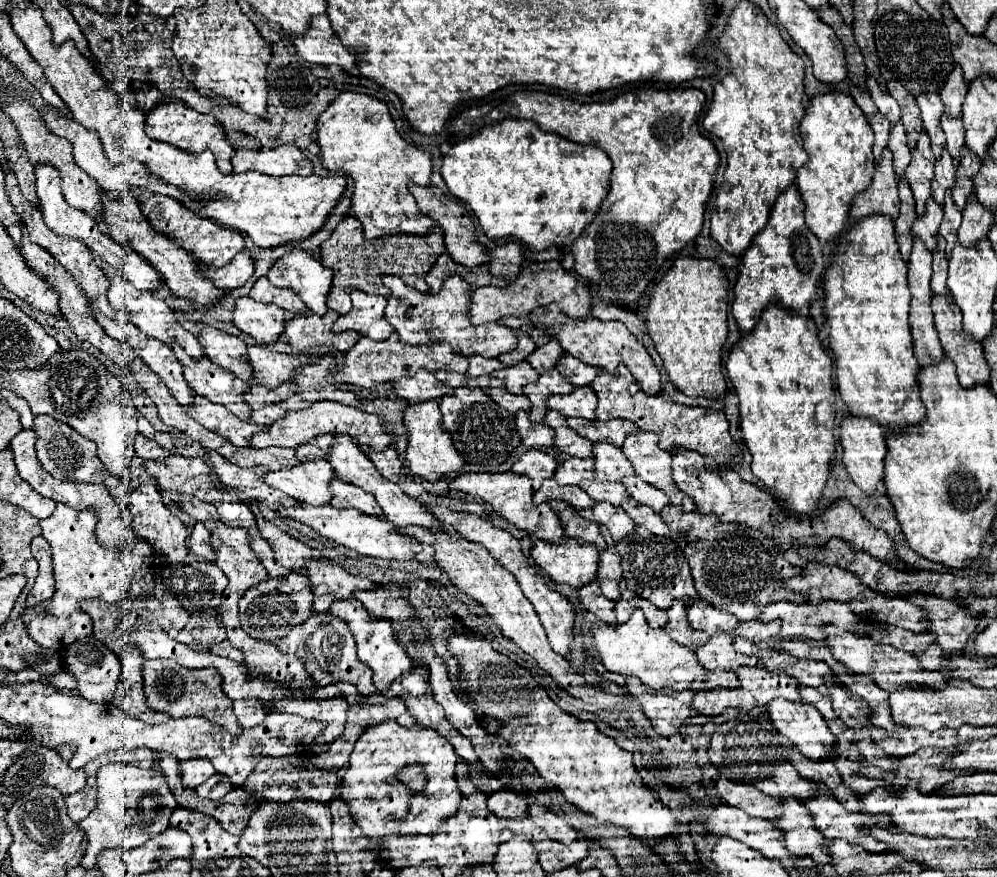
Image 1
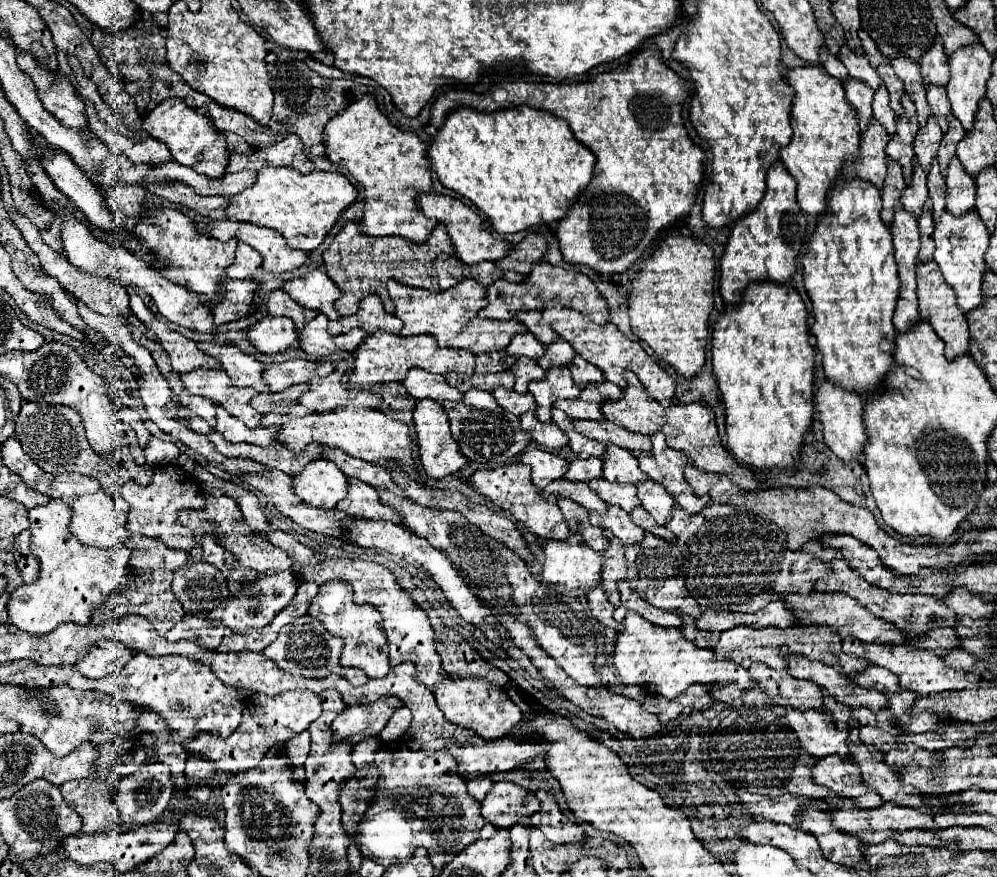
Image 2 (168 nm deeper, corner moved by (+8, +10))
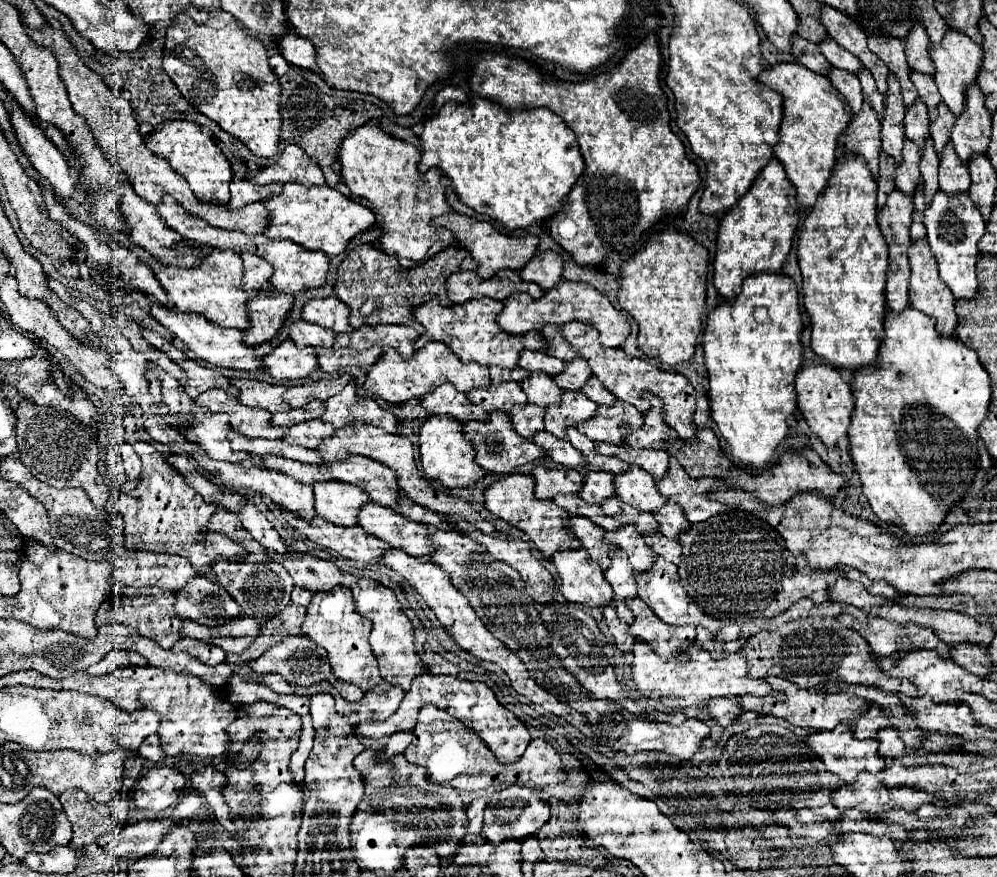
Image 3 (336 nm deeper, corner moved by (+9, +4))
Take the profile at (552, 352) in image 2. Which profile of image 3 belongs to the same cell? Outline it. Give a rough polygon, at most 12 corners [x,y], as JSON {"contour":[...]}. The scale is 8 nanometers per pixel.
{"contour":[[583,357],[565,363],[565,371],[553,381],[579,391],[591,375]]}

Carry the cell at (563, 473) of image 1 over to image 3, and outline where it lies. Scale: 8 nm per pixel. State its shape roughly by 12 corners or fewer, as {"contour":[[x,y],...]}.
{"contour":[[589,471],[579,497],[587,503],[601,503],[615,495],[611,473]]}

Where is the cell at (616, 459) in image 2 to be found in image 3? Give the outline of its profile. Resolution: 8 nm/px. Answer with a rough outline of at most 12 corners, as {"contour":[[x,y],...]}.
{"contour":[[635,465],[615,475],[619,499],[655,511],[667,499],[655,479]]}

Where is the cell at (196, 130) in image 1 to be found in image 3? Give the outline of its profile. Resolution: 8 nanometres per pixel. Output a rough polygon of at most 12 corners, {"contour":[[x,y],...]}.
{"contour":[[167,121],[145,145],[201,201],[229,201],[231,165],[191,121]]}

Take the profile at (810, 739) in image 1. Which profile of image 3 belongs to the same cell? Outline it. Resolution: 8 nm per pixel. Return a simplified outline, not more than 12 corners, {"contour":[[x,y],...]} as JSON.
{"contour":[[847,723],[805,743],[827,771],[853,783],[885,767],[877,741],[859,741]]}

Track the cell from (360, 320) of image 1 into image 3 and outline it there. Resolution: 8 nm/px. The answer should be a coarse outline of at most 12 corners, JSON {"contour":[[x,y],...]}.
{"contour":[[367,325],[349,333],[349,347],[393,347],[411,357],[419,333],[409,325]]}

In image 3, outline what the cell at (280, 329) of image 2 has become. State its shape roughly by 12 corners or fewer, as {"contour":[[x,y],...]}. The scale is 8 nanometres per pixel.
{"contour":[[285,339],[263,357],[275,379],[301,379],[317,369],[315,347]]}

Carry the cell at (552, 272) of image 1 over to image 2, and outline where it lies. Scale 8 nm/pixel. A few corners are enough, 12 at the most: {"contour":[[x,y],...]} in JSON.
{"contour":[[536,263],[528,281],[496,281],[478,317],[510,321],[562,303],[608,323],[610,307],[578,271]]}

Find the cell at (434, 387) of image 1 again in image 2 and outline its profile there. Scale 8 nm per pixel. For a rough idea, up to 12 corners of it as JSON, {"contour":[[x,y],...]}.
{"contour":[[410,369],[404,387],[414,399],[456,401],[444,375]]}

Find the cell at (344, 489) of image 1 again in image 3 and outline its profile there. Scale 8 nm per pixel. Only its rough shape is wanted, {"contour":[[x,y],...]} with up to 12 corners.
{"contour":[[373,501],[359,509],[363,531],[429,559],[427,527]]}

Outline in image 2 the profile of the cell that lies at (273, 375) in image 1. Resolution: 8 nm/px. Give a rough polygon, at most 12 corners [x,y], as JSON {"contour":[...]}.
{"contour":[[292,359],[266,365],[274,393],[334,371],[330,361]]}

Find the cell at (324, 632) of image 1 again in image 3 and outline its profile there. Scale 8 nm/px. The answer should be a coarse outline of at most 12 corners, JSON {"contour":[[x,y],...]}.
{"contour":[[289,635],[251,661],[253,673],[279,673],[291,685],[329,681],[347,701],[359,687],[335,679],[327,651]]}

